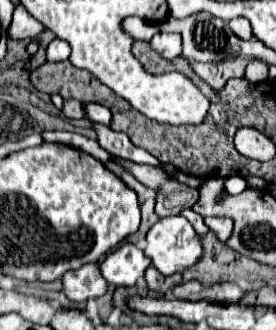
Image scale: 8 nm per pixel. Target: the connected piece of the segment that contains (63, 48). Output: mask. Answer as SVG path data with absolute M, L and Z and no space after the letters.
M54 38L46 48L46 60L50 62L62 62L68 60L68 56L70 56L70 44L60 38Z

